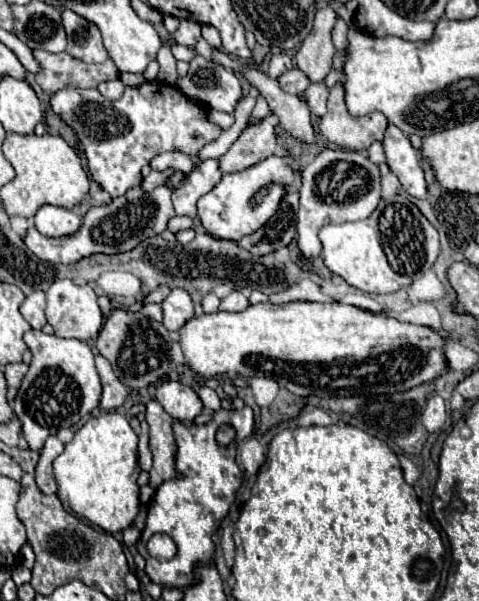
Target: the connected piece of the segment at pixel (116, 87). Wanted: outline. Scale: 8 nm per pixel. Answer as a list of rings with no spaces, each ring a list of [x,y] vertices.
[[[120,79],[114,81],[102,81],[102,85],[98,85],[98,91],[106,97],[106,99],[118,99],[124,93],[124,83]]]

